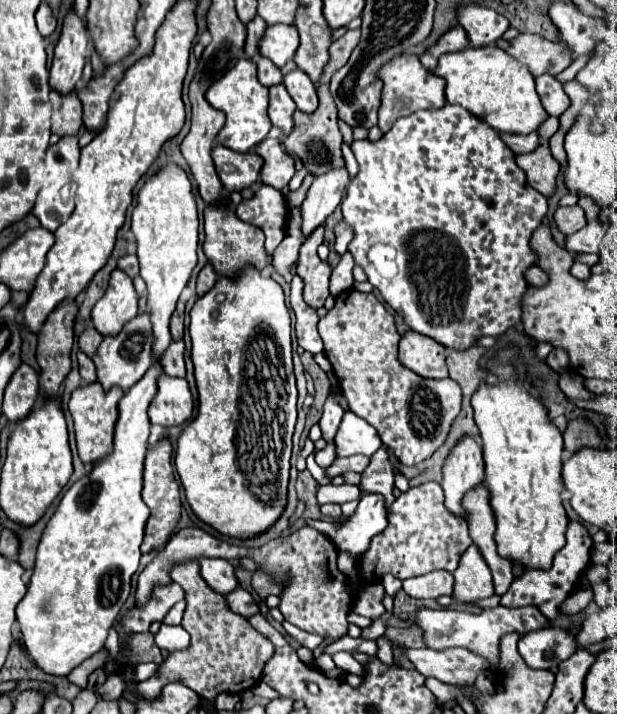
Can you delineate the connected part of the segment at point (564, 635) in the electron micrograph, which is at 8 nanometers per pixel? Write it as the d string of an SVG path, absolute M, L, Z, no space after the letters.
M544 628L528 632L518 640L518 654L534 670L556 668L568 654L574 654L572 634L562 628Z

